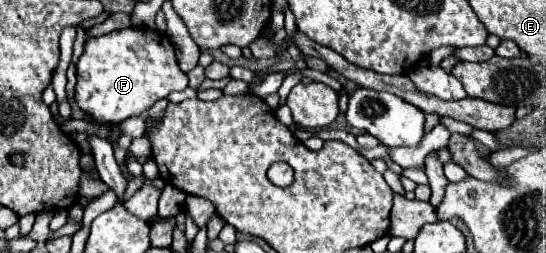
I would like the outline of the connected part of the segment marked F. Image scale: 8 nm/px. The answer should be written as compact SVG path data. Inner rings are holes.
M129 27L85 41L83 55L77 61L75 101L99 123L121 123L133 115L143 115L171 91L183 91L187 81L167 35L153 29Z

